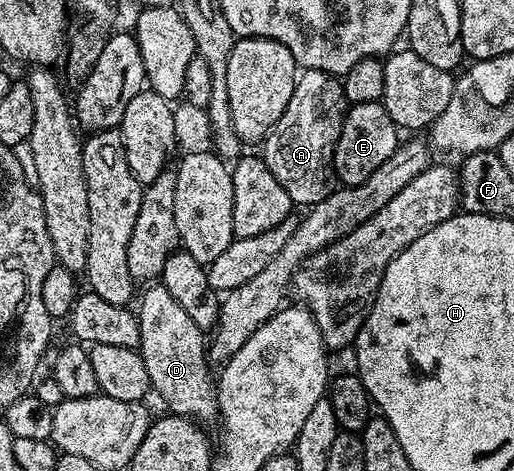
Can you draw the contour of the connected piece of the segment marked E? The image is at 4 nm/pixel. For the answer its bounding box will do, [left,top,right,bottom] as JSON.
[334,102,400,187]

